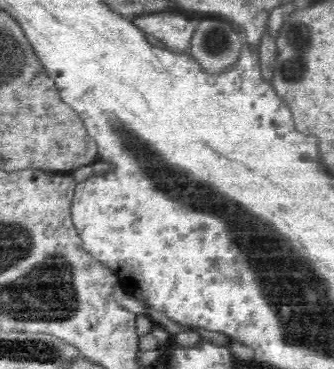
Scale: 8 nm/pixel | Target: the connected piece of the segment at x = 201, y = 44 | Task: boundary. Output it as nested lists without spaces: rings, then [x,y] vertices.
[[[204,19],[191,38],[188,52],[210,74],[231,71],[242,53],[244,38],[225,19]]]

